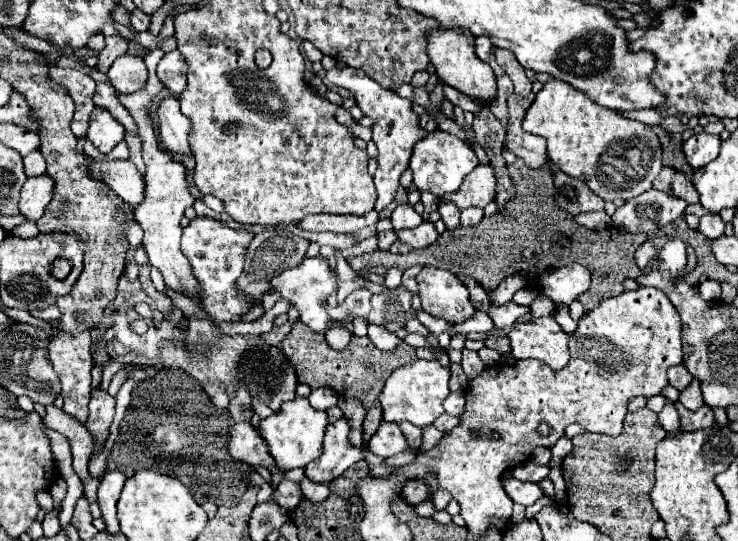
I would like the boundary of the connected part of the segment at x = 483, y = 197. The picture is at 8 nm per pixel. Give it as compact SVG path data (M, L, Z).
M478 164L462 182L458 192L452 192L444 198L442 202L452 202L460 210L468 206L484 208L488 202L492 202L496 196L496 176L494 168L490 164Z

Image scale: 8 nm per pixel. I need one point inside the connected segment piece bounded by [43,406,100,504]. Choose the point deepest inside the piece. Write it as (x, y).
(81, 441)

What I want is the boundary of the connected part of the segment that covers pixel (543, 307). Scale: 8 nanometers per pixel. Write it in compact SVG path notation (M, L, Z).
M538 294L538 298L530 304L530 314L532 316L548 316L554 310L554 302L546 298L544 294Z

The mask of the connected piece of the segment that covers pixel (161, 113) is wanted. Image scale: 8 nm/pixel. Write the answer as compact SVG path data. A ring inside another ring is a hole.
M166 98L160 102L158 108L158 124L160 124L160 138L162 144L176 156L188 154L188 134L190 134L190 120L180 112L180 104L176 98Z

